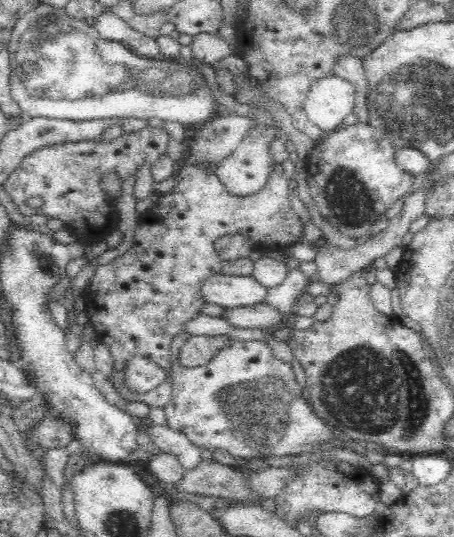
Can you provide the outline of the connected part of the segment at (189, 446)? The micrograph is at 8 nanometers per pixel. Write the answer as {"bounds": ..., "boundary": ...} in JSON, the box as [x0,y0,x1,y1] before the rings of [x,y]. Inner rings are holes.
{"bounds":[146,425,203,470],"boundary":[[[151,425],[146,432],[160,452],[175,455],[185,470],[193,470],[203,461],[201,448],[195,446],[182,432],[162,425]]]}

